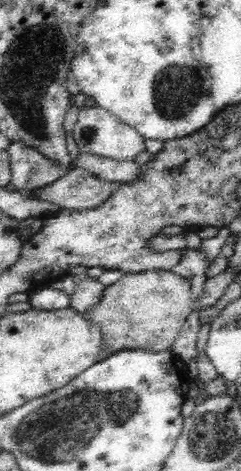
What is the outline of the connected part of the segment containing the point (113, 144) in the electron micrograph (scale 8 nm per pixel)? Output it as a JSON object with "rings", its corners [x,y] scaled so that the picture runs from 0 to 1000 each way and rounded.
{"rings":[[[415,225],[328,229],[299,287],[328,321],[490,342],[552,342],[598,314],[598,291],[556,270],[506,261],[477,244]]]}

